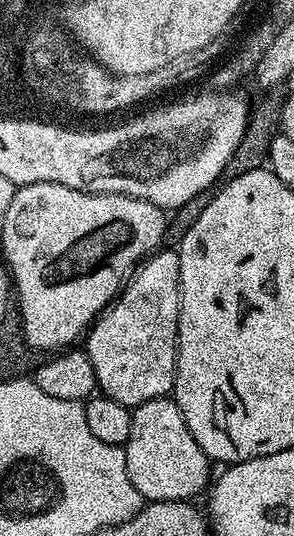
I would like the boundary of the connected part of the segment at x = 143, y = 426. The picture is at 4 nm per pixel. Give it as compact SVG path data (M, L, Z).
M170 396L152 398L152 402L144 402L132 412L132 434L128 434L128 442L124 446L128 462L128 478L132 486L140 493L143 501L185 500L193 501L207 491L211 483L210 457L200 450L196 438L192 438L192 430L188 430L188 422L184 422L184 414L180 414L180 406Z

